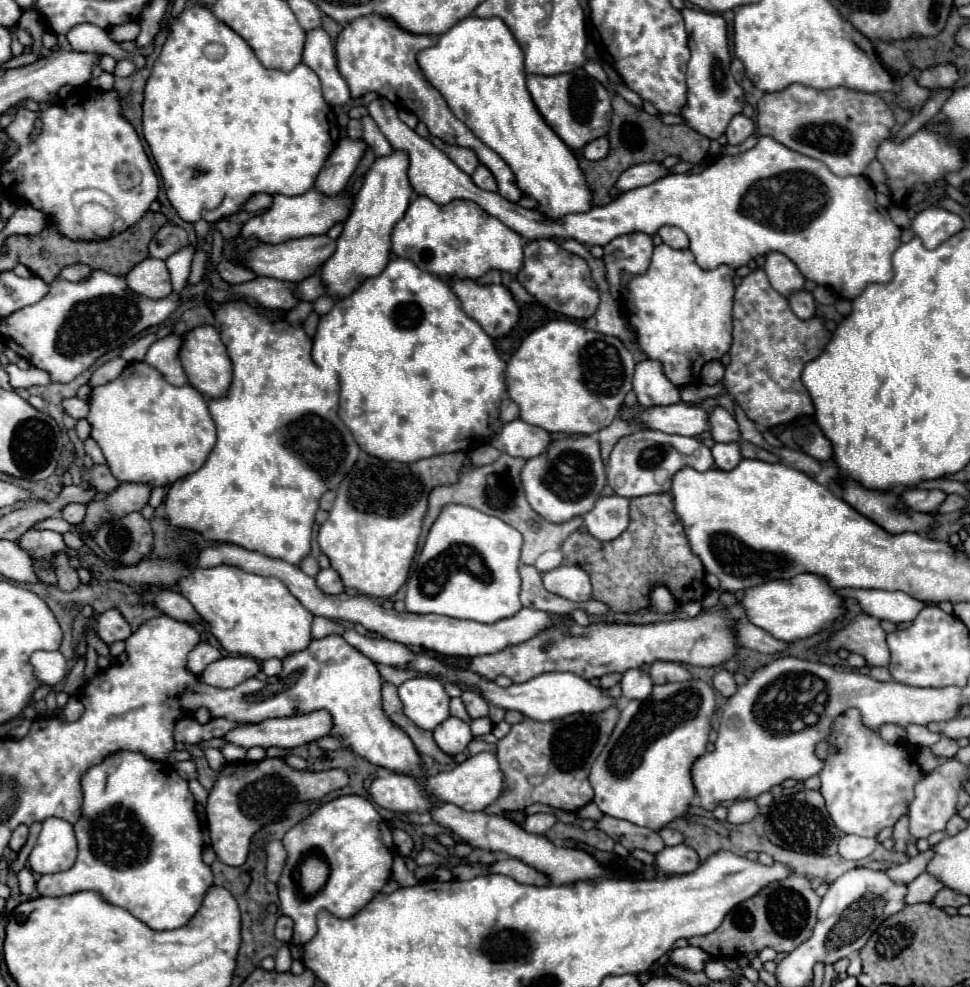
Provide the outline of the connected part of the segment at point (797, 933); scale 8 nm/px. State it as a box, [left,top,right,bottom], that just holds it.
[689,874,821,958]

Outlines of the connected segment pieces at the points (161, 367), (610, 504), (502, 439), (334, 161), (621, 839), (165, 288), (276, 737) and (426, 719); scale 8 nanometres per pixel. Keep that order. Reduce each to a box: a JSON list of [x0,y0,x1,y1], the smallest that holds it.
[[143,336,187,386],[583,496,629,542],[489,420,551,458],[315,136,367,196],[597,816,663,854],[125,258,173,298],[225,710,331,750],[399,678,449,730]]

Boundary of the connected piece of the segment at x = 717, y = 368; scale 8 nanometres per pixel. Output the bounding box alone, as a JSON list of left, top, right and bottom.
[701,360,725,384]

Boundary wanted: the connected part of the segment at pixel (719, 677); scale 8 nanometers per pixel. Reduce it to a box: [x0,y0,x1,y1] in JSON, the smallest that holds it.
[713,670,737,696]

